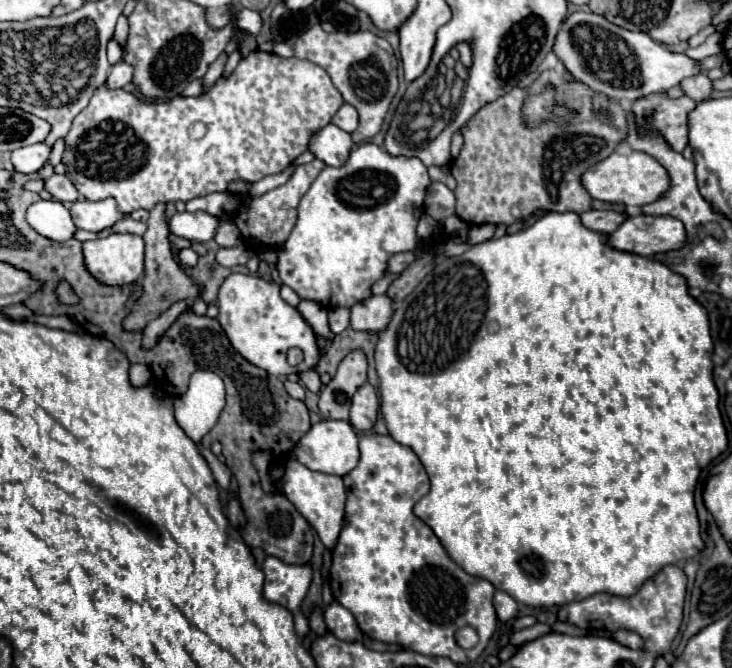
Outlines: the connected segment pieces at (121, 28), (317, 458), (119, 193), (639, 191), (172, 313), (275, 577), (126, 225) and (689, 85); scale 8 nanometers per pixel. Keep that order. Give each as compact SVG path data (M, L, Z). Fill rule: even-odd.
M121 14L117 20L114 38L116 38L116 41L118 42L120 48L122 48L123 52L125 51L126 48L128 33L129 33L128 18Z
M320 420L300 438L296 448L292 450L292 456L298 462L302 462L304 466L308 466L310 470L344 476L352 468L356 468L356 464L360 460L358 434L350 426L350 422L346 422L346 420Z
M254 50L254 52L250 52L248 56L244 56L238 62L236 70L230 76L220 76L220 80L216 80L216 84L210 86L200 96L182 96L182 94L178 94L178 96L174 96L174 98L170 98L166 102L158 102L158 100L142 100L142 98L134 96L132 92L126 92L122 88L112 90L106 84L102 84L92 94L90 104L72 120L72 128L70 128L68 138L66 138L66 150L64 150L62 162L66 166L66 176L72 180L72 184L78 188L78 192L86 200L98 202L98 200L104 200L104 198L114 198L116 204L118 204L118 210L122 214L130 214L130 212L134 212L138 208L152 210L156 204L176 204L178 200L180 202L188 202L188 200L202 198L202 196L212 194L212 192L224 192L228 188L228 184L234 182L234 180L244 180L244 182L254 184L254 182L258 182L258 180L262 180L262 178L266 178L270 174L280 174L302 152L306 152L308 136L312 136L312 132L316 132L316 128L322 128L324 124L328 124L334 118L334 114L340 110L342 104L344 104L344 98L340 96L340 92L332 84L328 72L324 68L320 68L318 64L314 64L310 60L300 60L296 56L292 56L292 58L280 58L274 52ZM196 122L202 122L206 126L206 134L202 138L192 138L190 136L190 126L196 124Z
M636 150L630 154L614 152L612 156L596 164L596 168L584 172L584 186L588 188L588 194L596 200L624 204L630 208L630 206L646 206L650 202L660 200L670 188L670 176L668 170L646 152Z
M178 300L178 302L174 302L162 316L158 316L156 320L152 320L152 322L148 322L148 326L144 328L144 346L146 348L152 348L154 344L156 344L156 340L164 334L164 330L176 320L176 316L184 310L184 306L186 306L186 300Z
M268 556L262 564L266 574L264 598L284 606L294 616L294 625L299 639L304 638L310 628L302 612L302 602L312 584L312 564L284 564L280 558Z
M128 216L128 218L120 220L120 222L116 222L112 226L112 230L114 232L120 232L120 234L138 234L138 236L144 236L146 230L148 230L148 224L146 222L136 222L136 220L132 220Z
M700 74L700 76L692 76L688 80L682 80L682 90L692 100L700 102L700 100L706 100L714 88L712 88L712 80L708 76Z

